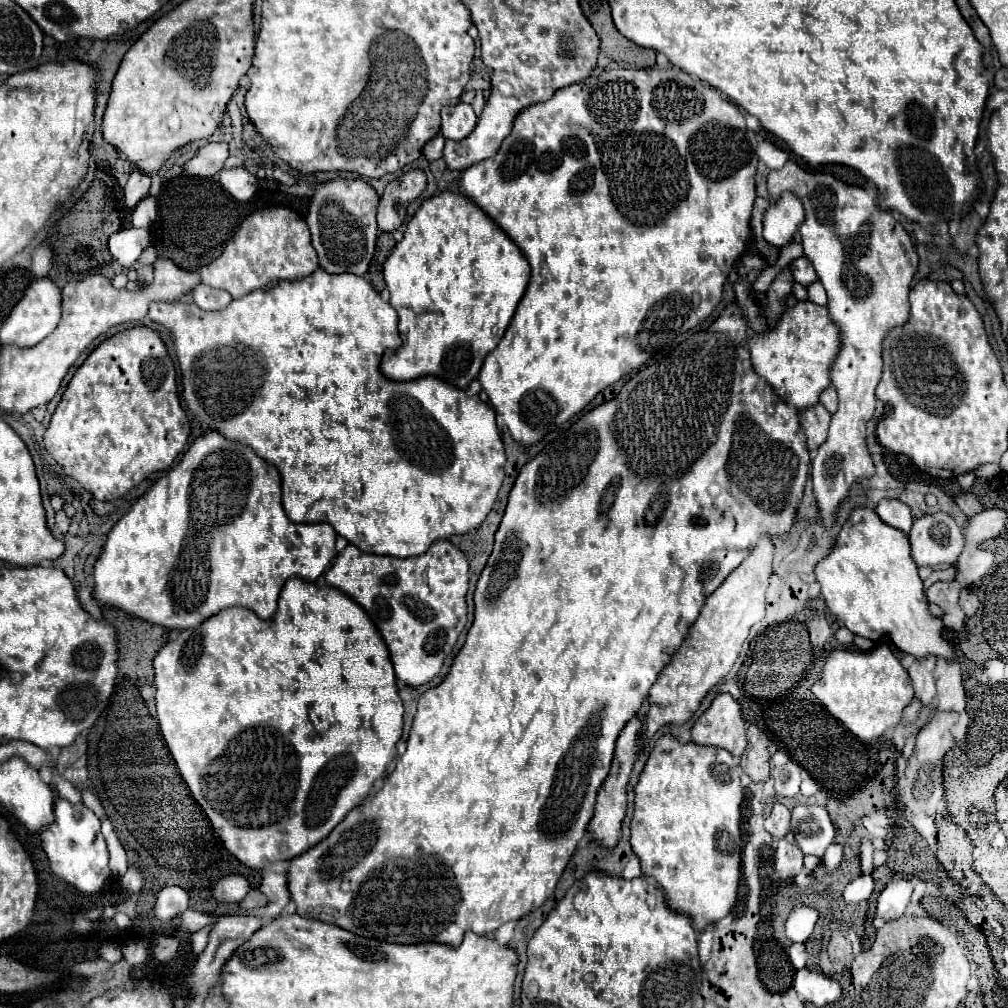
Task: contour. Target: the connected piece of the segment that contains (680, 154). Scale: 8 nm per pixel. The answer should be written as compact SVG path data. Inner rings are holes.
M618 69L610 73L610 81L588 77L586 81L560 89L548 103L538 103L524 109L516 117L512 133L502 141L496 155L472 165L462 173L460 191L478 203L504 229L504 233L522 249L532 267L528 289L508 325L508 333L484 359L478 375L482 391L488 395L490 405L502 415L514 441L526 447L538 443L548 431L582 411L604 387L616 383L622 375L638 371L660 349L676 341L676 337L696 329L710 317L720 303L722 287L734 263L746 251L752 235L750 217L756 199L756 163L756 135L746 127L744 113L708 83L702 83L680 69ZM524 399L534 399L530 417L524 415Z

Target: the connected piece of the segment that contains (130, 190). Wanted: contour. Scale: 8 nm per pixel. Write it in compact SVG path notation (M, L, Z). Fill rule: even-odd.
M134 171L128 177L128 183L124 187L124 203L126 203L126 207L134 209L148 195L148 189L150 189L150 177L140 173L140 171Z

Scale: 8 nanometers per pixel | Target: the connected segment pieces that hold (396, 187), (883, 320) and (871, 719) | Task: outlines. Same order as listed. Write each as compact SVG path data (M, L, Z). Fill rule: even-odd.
M420 169L406 171L402 177L390 181L378 203L376 213L378 229L386 233L396 231L406 217L408 205L424 191L424 187L426 187L426 175Z
M788 161L782 169L770 171L768 175L768 193L770 199L778 199L782 193L794 193L802 199L806 209L806 221L800 225L802 247L804 255L812 261L820 283L828 293L828 311L832 321L842 331L842 351L838 353L830 377L832 385L838 391L840 405L838 411L832 415L830 431L826 443L816 451L812 459L812 491L816 497L816 509L820 515L820 523L830 529L836 523L838 509L846 499L848 491L858 479L872 477L876 473L872 457L866 447L866 423L872 419L876 409L874 389L882 375L882 337L892 329L908 319L908 291L912 285L912 277L918 267L918 255L910 241L910 235L904 227L894 221L888 211L880 211L876 207L876 189L862 189L854 185L846 185L832 175L826 173L810 173L798 167L794 161Z
M880 643L870 651L832 651L824 663L820 681L812 685L812 693L836 721L864 743L876 741L886 729L896 727L904 707L914 699L910 677L888 643Z

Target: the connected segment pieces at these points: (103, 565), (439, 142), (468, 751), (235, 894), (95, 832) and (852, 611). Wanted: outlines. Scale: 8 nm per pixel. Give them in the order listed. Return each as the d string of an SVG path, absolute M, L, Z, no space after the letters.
M208 431L208 433L200 435L190 445L190 449L184 453L182 461L176 467L172 467L158 483L154 483L152 491L148 491L144 497L140 497L134 503L134 507L108 533L104 551L94 567L94 583L96 583L94 597L106 605L118 607L148 623L156 623L156 625L162 625L168 629L194 629L208 617L216 615L222 609L228 609L228 607L246 607L246 609L254 611L260 619L270 619L276 611L276 601L278 601L278 595L280 595L286 579L302 577L308 581L316 581L324 573L324 569L330 565L330 561L336 553L336 547L334 547L336 531L334 531L334 527L330 527L330 523L292 523L286 517L282 499L280 499L280 491L282 491L280 485L282 485L280 471L272 463L258 457L248 445L230 441L224 435L220 435L218 431Z
M438 133L434 139L430 139L430 143L426 143L426 147L424 147L424 157L428 159L428 161L432 161L432 159L440 159L442 157L442 147L444 147L444 137Z
M734 301L724 307L714 323L682 341L662 361L630 377L612 401L584 413L570 429L520 469L508 497L506 513L496 531L494 551L474 591L476 611L466 643L454 657L446 679L438 687L428 689L418 701L406 753L396 759L396 769L386 777L384 787L376 795L352 809L322 843L290 861L288 889L292 901L298 905L298 915L334 923L346 931L378 941L434 941L458 947L466 929L478 935L492 935L502 923L530 913L534 909L534 899L536 907L540 907L554 891L576 843L588 827L596 791L610 771L616 737L624 725L640 713L648 689L682 643L682 635L688 633L690 623L696 621L702 601L746 559L746 555L750 555L760 537L768 535L772 543L786 541L800 507L810 465L806 435L800 427L800 411L786 405L784 399L756 375L750 361L748 339L748 323Z
M226 875L210 885L212 899L222 905L242 903L246 893L250 891L250 883L242 875Z
M56 799L54 803L54 823L40 831L42 849L46 851L50 869L68 885L82 893L98 893L110 877L108 869L108 849L100 835L98 817L84 805L74 805L66 799Z
M858 507L852 511L850 519L844 523L842 531L838 533L836 547L832 549L832 553L828 557L824 557L818 563L816 579L822 585L822 595L826 599L830 613L840 617L842 623L854 635L866 637L874 643L880 641L882 637L890 637L892 643L900 651L904 651L916 659L924 659L928 655L934 655L938 659L954 659L956 657L950 643L942 637L942 621L938 617L934 617L928 609L924 585L918 577L916 563L910 555L908 537L902 531L882 523L882 519L876 515L874 509Z

